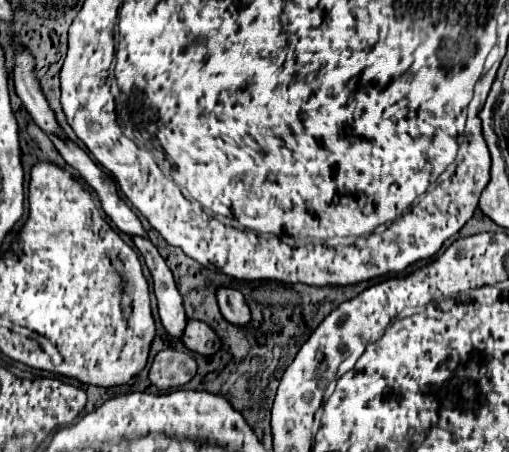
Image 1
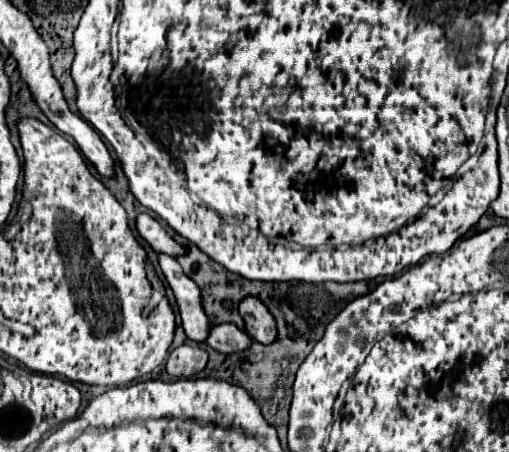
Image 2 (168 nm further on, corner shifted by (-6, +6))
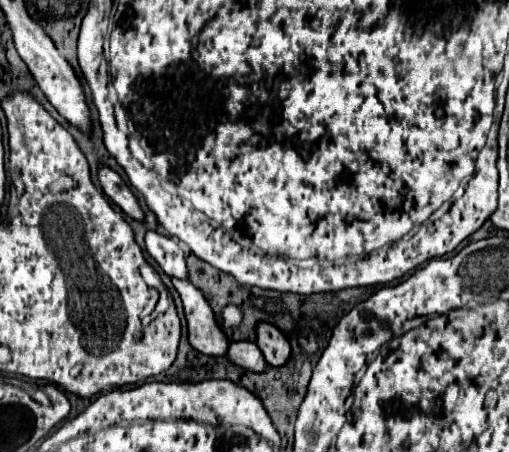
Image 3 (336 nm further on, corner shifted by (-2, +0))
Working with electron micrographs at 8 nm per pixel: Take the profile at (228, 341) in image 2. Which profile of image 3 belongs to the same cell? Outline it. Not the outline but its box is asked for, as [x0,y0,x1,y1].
[228,340,268,372]

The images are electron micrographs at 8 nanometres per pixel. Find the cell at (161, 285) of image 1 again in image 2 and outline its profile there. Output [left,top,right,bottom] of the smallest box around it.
[158,254,208,342]

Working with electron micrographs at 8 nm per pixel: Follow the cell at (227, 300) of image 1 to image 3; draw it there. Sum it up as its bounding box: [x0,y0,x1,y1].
[256,322,292,366]

